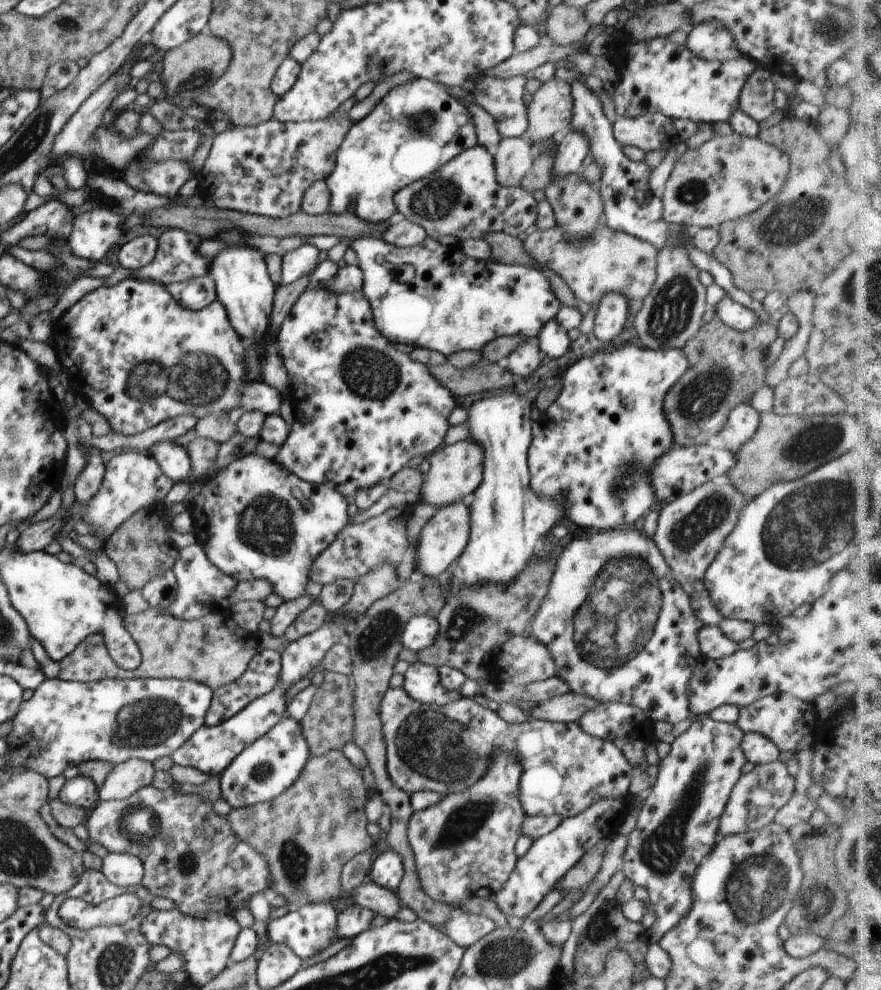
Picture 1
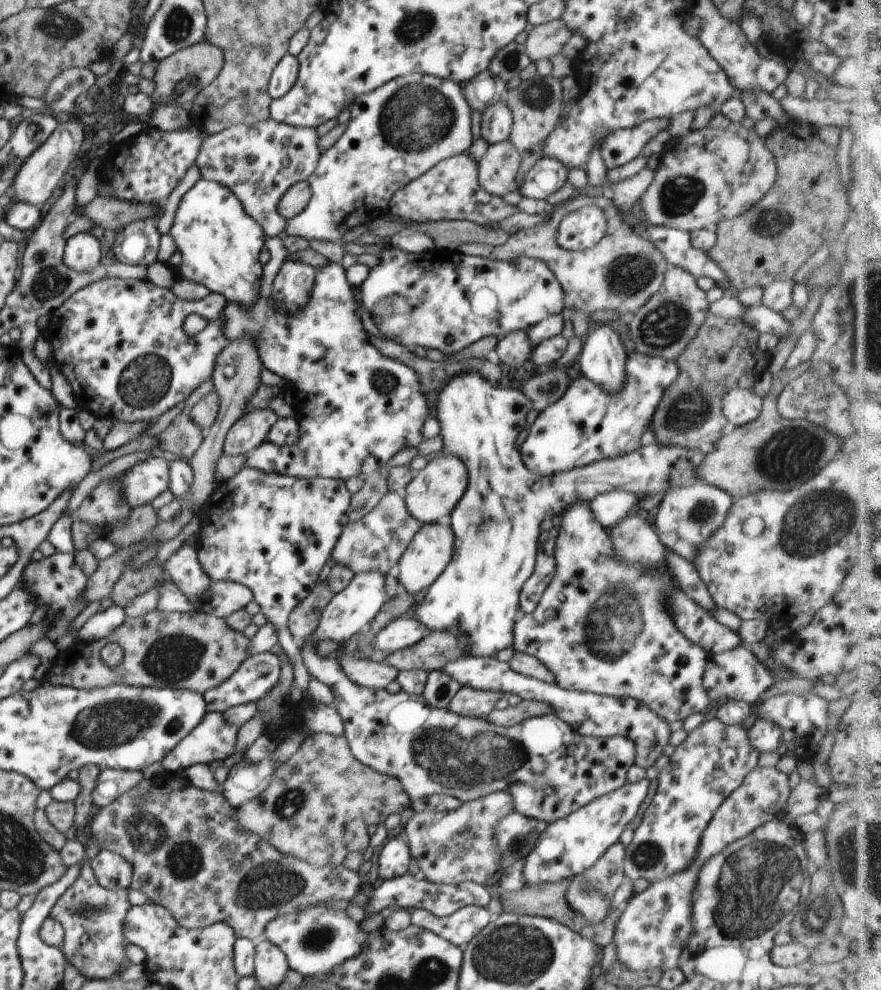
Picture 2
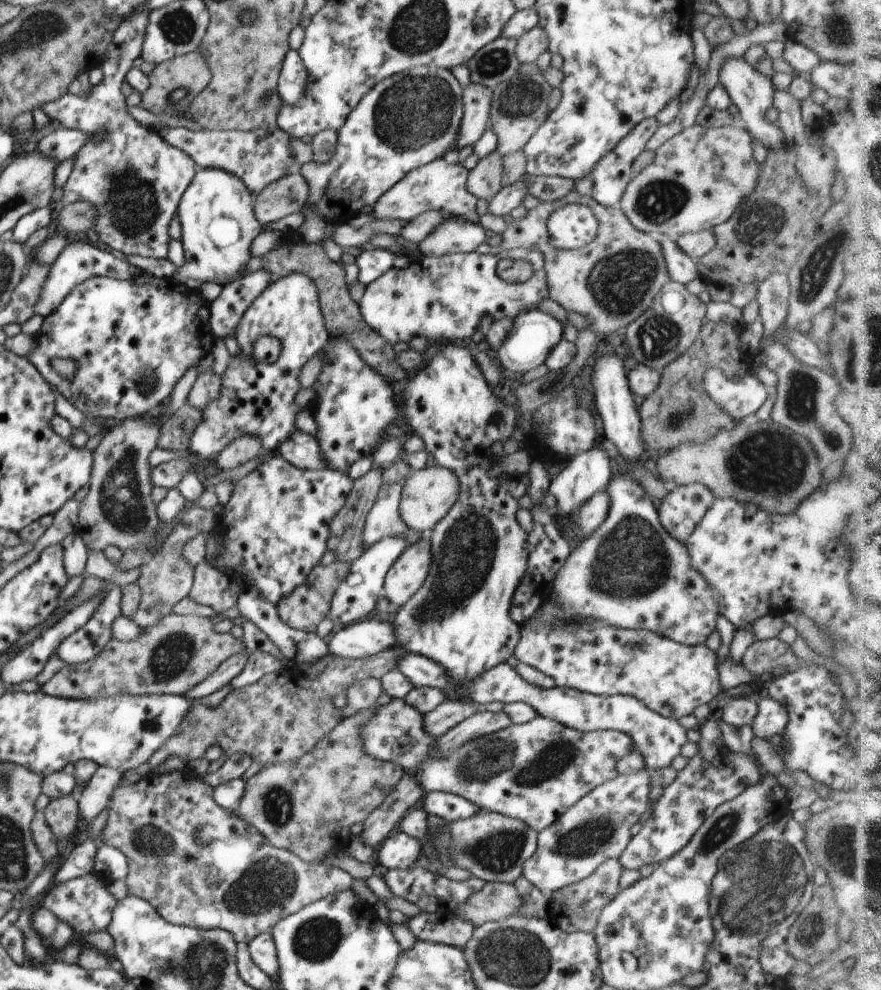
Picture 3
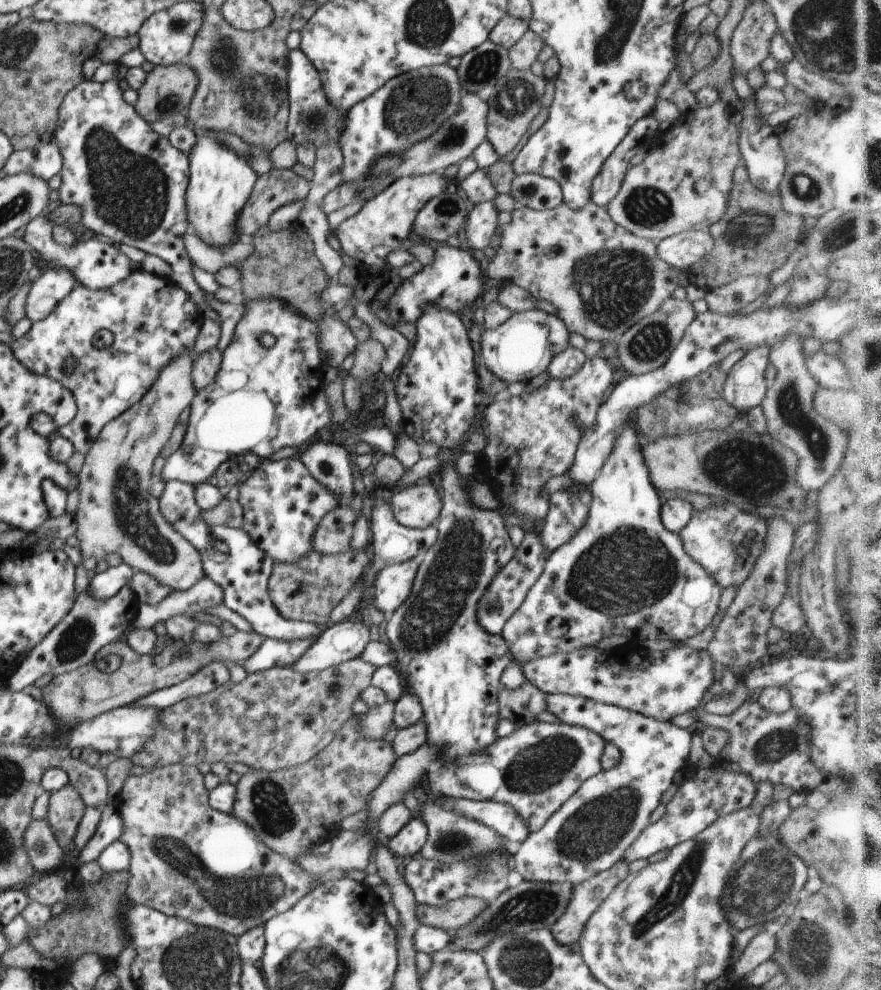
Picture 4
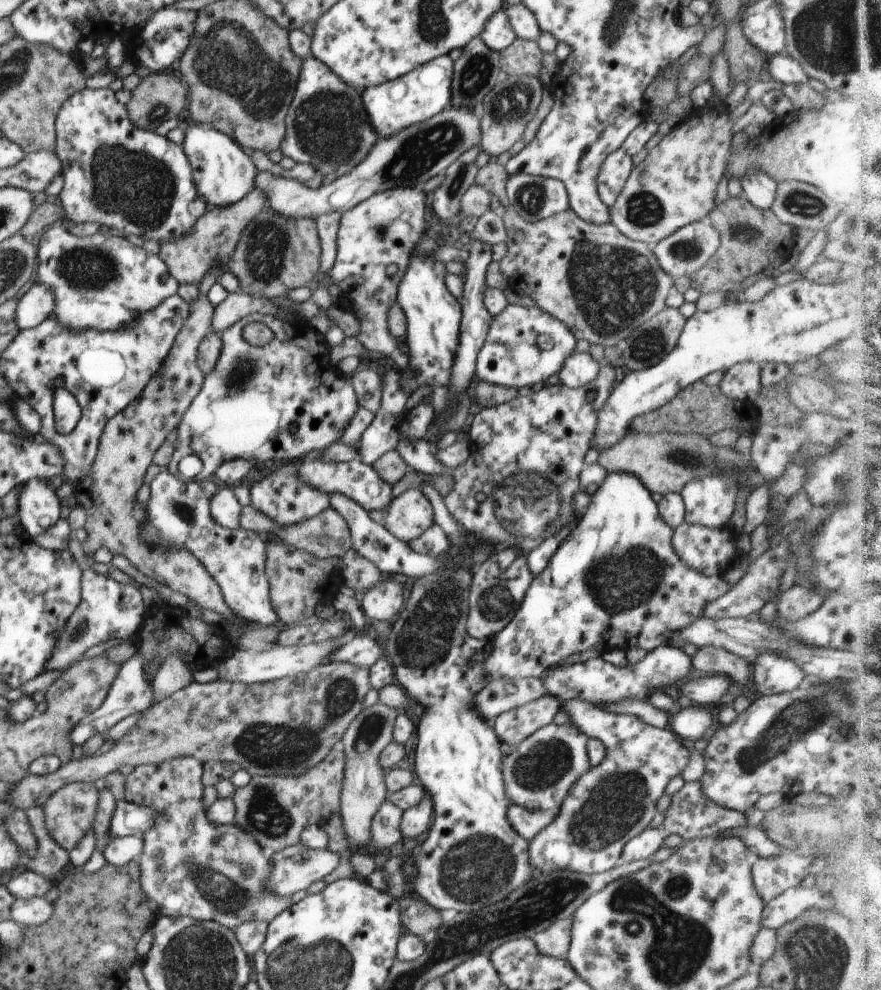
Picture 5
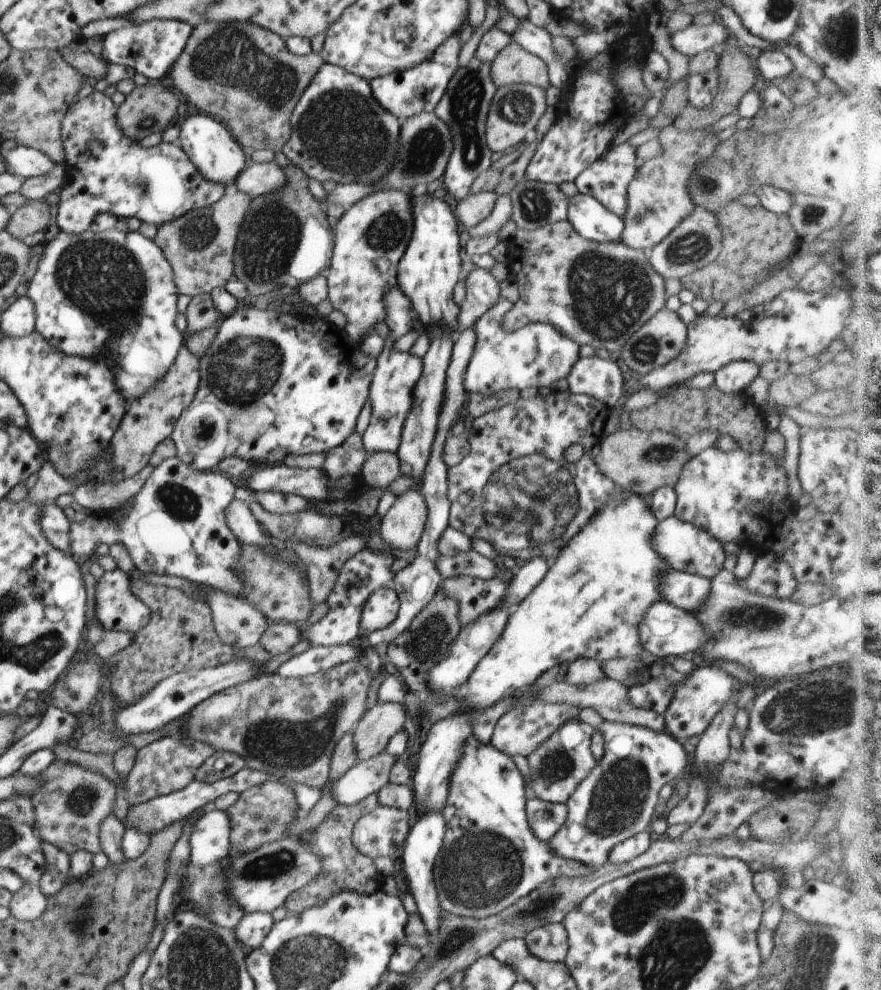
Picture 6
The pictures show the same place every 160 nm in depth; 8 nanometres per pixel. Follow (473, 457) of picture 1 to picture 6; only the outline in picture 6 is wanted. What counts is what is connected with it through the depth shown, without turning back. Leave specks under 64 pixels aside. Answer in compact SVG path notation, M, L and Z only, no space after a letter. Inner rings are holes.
M409 490L396 497L379 526L381 537L399 551L414 551L420 542L428 511L421 491Z

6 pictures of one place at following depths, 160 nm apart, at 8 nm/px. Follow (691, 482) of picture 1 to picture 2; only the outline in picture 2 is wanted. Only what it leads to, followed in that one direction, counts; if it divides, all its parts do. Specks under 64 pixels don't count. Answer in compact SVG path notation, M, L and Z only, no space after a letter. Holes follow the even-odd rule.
M464 373L454 377L433 401L438 409L436 418L440 421L440 435L444 440L442 453L459 456L465 463L469 483L460 502L451 512L455 547L450 564L428 587L422 603L416 606L415 619L425 624L430 631L460 631L467 640L467 656L491 657L499 650L513 644L513 628L521 616L519 596L526 579L533 573L537 555L540 524L548 516L556 516L576 503L588 503L595 496L616 489L635 496L664 496L670 489L694 482L697 469L706 454L688 447L669 447L658 442L640 447L630 454L596 461L570 472L556 473L556 476L536 476L528 470L516 447L518 434L526 423L526 414L533 408L532 401L520 390L491 385L479 373Z

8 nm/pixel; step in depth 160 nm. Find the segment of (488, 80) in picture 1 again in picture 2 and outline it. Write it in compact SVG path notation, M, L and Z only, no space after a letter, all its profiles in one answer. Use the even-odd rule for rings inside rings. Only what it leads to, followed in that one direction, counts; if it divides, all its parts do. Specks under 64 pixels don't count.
M500 100L495 105L486 107L481 113L481 137L490 145L508 140L513 127L510 107Z

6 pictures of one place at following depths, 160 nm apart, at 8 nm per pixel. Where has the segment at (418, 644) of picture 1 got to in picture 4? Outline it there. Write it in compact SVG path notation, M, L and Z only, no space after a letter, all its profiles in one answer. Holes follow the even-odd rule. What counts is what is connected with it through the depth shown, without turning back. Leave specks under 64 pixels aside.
M367 621L330 624L290 668L301 673L321 671L360 657L369 642Z

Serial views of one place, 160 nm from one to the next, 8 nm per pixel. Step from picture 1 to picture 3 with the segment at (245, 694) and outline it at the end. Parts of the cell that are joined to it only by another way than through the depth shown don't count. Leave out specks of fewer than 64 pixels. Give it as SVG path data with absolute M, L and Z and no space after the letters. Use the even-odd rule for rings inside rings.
M256 651L249 654L243 671L235 676L229 684L232 690L238 690L254 684L268 673L278 673L280 670L281 662L279 658L265 652Z

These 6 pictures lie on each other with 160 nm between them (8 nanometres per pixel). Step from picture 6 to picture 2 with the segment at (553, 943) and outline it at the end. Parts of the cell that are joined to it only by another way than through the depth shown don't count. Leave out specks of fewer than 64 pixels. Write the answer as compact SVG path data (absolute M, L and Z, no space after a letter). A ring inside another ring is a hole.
M618 841L590 867L573 878L565 897L572 909L589 915L590 924L604 920L608 914L608 906L620 884L627 880L623 869L625 847Z

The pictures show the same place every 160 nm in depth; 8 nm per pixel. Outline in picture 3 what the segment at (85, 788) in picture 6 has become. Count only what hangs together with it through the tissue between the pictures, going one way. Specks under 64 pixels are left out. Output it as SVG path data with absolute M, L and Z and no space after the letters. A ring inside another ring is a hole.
M74 794L51 799L43 810L47 823L57 840L66 838L81 824L78 798Z

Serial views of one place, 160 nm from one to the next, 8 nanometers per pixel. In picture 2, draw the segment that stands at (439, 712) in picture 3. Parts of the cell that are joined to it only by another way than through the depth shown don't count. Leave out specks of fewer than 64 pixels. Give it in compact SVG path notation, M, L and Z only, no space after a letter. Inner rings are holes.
M463 686L456 696L452 697L446 709L456 714L486 719L494 705L503 696L502 691L475 689L473 686Z

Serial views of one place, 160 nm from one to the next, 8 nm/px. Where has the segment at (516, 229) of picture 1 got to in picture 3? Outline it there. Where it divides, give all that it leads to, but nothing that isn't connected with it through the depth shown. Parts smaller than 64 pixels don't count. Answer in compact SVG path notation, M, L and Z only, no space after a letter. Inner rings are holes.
M443 158L433 160L409 172L390 190L387 190L376 201L370 214L358 214L348 224L359 229L369 220L411 220L426 211L444 211L448 215L457 216L458 219L476 223L480 218L476 213L478 199L467 189L468 173L469 170L460 163L446 162Z

